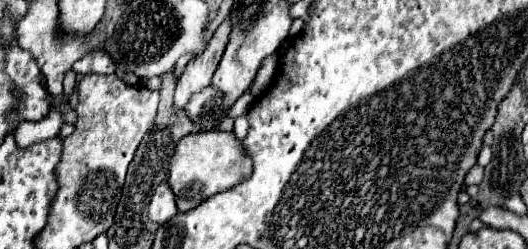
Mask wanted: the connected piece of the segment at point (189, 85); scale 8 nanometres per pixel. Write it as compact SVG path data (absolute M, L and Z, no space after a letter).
M225 18L225 22L213 32L213 38L209 40L205 52L199 58L193 58L185 66L185 72L179 76L177 88L175 88L175 102L173 102L177 110L185 110L191 96L211 84L211 78L225 50L227 38L229 38L229 18Z

